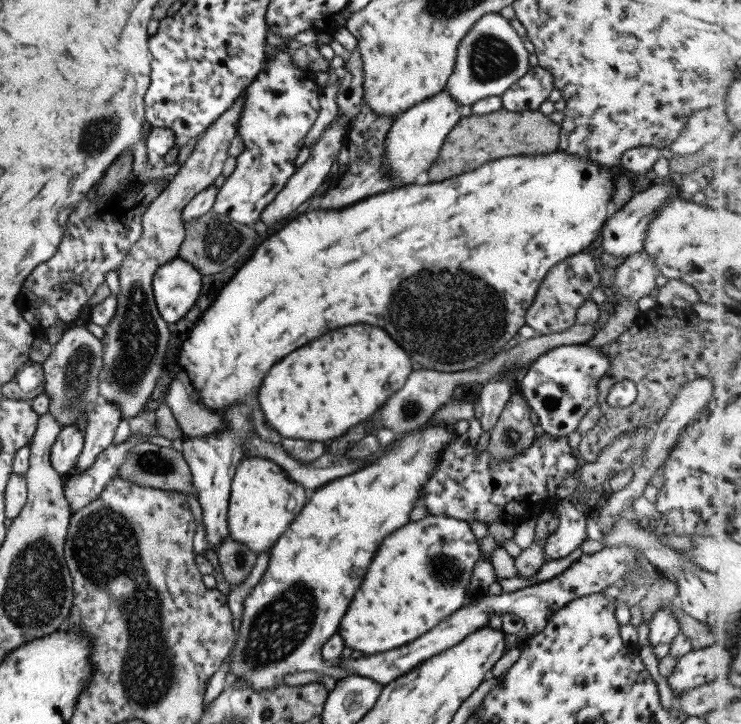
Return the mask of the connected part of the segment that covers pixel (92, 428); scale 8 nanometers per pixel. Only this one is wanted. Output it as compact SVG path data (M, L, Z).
M98 401L84 417L86 422L83 430L83 447L71 473L88 469L96 456L112 444L117 425L122 420L122 413L115 404Z

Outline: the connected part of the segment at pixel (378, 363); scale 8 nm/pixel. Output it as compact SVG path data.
M369 324L345 326L341 330L325 332L313 342L297 348L279 360L263 378L257 392L257 404L269 426L283 438L326 443L347 433L355 424L368 419L385 400L395 394L414 367L409 356L383 332Z

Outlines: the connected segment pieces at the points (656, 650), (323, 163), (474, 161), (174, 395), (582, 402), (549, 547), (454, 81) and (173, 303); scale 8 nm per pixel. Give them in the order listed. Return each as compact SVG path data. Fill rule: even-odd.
M659 609L646 623L647 640L657 660L669 654L669 647L675 635L680 632L676 616L669 609Z
M335 117L328 125L322 130L320 137L316 143L310 147L308 157L303 162L283 185L283 188L273 197L273 200L262 209L259 219L264 222L266 226L272 226L280 218L285 218L287 214L291 214L301 202L305 202L311 197L313 191L329 176L328 172L333 164L333 161L338 155L341 142L344 139L345 130L340 123L340 120Z
M501 108L491 114L479 115L464 113L455 126L443 139L437 160L426 171L428 182L439 182L463 172L469 172L483 162L497 160L501 156L519 156L519 154L547 154L558 150L560 126L553 123L547 115L537 111L507 112Z
M180 376L169 382L163 403L171 411L185 437L207 437L217 429L223 429L224 420L221 416L191 402Z
M579 343L579 344L572 344L572 345L563 345L557 346L544 352L541 356L538 356L533 363L522 372L521 375L518 377L518 385L517 391L522 396L523 400L525 400L527 407L535 413L535 416L538 417L537 422L543 430L543 434L549 435L551 439L559 439L559 437L567 438L568 434L575 431L577 426L579 426L579 420L581 420L582 416L585 416L585 413L593 407L595 403L597 403L597 381L602 379L603 375L607 373L607 369L609 369L609 362L608 356L605 353L602 353L602 350L599 347L591 347L586 343Z
M568 498L558 500L553 512L558 517L558 524L544 541L543 554L546 561L567 556L590 536L586 526L589 513L577 509Z
M499 13L483 14L459 41L454 67L443 90L447 91L463 110L486 96L500 96L530 67L527 49L519 35Z
M179 257L162 264L152 276L156 309L166 323L179 320L191 308L201 290L201 275Z

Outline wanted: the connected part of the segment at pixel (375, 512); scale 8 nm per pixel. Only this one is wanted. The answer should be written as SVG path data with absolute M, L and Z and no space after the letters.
M451 425L427 426L417 434L405 436L397 444L393 444L390 451L383 453L366 467L329 481L308 493L304 507L268 550L269 559L263 576L243 599L239 638L235 640L231 650L233 652L228 679L234 681L237 677L243 677L251 685L252 691L259 692L283 684L281 677L293 672L311 670L319 675L327 674L335 681L355 675L340 666L333 666L329 660L323 660L319 650L325 640L337 632L337 624L345 614L357 586L361 584L365 568L369 566L379 542L393 530L408 523L409 513L416 505L420 490L433 474L440 452L456 436L451 432Z

